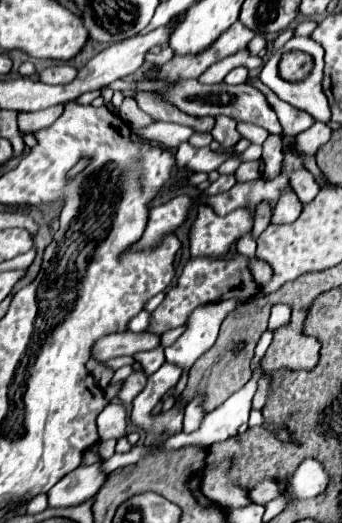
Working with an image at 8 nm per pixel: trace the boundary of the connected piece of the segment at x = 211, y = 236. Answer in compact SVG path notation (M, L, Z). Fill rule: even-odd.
M199 206L199 216L191 228L191 256L193 258L225 258L233 244L251 232L251 214L237 210L219 218L211 208Z

